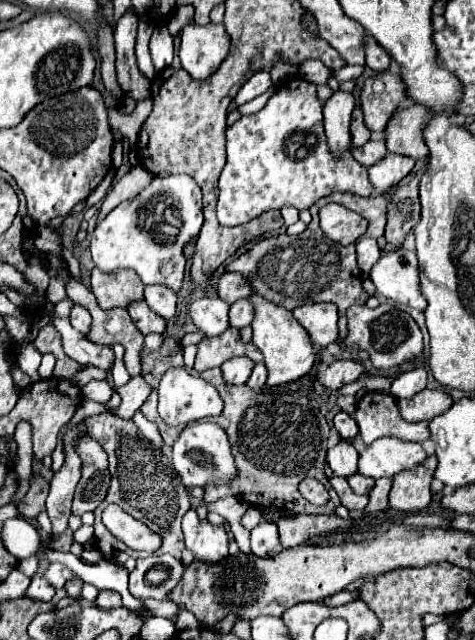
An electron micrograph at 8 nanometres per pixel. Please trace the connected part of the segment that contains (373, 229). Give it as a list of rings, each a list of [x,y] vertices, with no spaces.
[[[344,192],[334,193],[326,198],[328,202],[338,202],[346,206],[348,210],[360,214],[362,218],[368,220],[368,230],[366,236],[380,238],[386,228],[386,212],[388,212],[388,198],[386,196],[372,196],[372,198],[362,198],[356,194]]]

